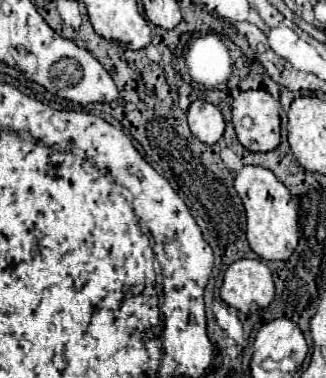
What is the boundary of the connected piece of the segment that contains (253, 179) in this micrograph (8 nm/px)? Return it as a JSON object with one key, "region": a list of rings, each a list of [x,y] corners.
{"region":[[[249,165],[237,173],[235,191],[247,211],[249,247],[265,261],[287,261],[299,241],[298,205],[289,195],[289,189],[269,169]]]}

